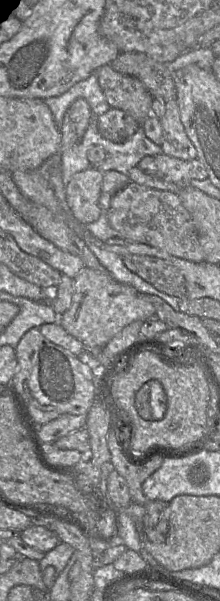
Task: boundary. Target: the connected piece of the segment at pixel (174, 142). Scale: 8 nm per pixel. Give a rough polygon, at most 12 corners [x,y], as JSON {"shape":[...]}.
{"shape":[[176,99],[160,118],[162,153],[182,160],[197,150],[181,121]]}

